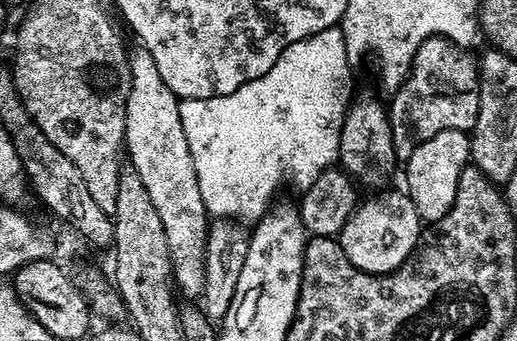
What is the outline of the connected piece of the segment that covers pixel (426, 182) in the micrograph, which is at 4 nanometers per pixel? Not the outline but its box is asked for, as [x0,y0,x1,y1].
[406,129,470,224]

